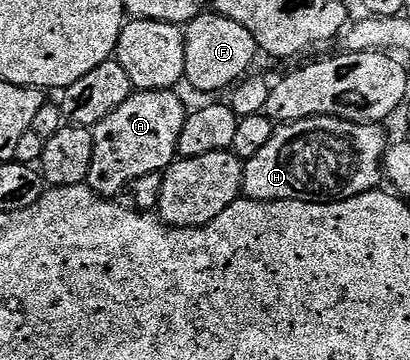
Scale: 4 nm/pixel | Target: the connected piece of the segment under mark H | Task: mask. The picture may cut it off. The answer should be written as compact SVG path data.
M330 116L277 125L274 136L270 136L270 144L266 144L258 156L244 162L243 197L252 198L256 202L344 202L347 198L377 189L384 178L384 156L390 145L384 129L380 124L351 122Z

